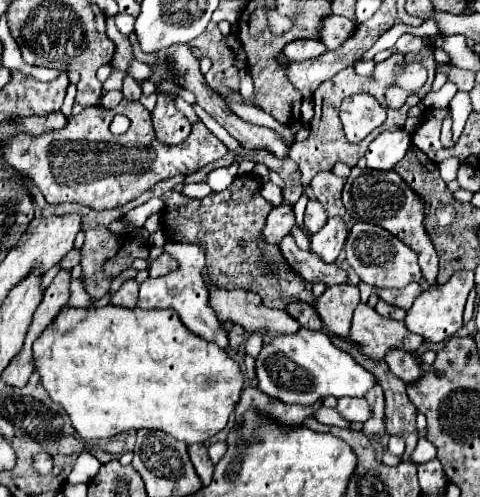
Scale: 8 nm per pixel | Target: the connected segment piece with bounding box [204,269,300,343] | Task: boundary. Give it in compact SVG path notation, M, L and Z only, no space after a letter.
M204 269L204 283L208 285L208 295L210 295L210 307L216 311L216 317L220 321L234 321L238 325L242 325L246 331L260 331L266 329L264 333L264 341L268 343L272 339L272 335L276 333L296 333L296 329L300 329L300 323L296 319L292 319L284 309L268 309L264 305L258 305L258 295L246 289L220 289L214 287L208 279L208 271Z

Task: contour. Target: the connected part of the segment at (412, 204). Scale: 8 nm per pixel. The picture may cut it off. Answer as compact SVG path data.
M352 167L342 191L342 203L354 221L366 221L390 231L394 237L404 241L416 255L422 269L422 277L428 285L436 285L438 255L424 231L424 201L398 177L394 171L372 171L368 167Z

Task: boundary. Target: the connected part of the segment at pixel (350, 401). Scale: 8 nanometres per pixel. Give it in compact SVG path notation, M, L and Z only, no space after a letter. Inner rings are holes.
M342 397L338 399L338 405L336 405L336 411L350 423L364 423L372 417L372 411L368 409L368 403L358 397Z

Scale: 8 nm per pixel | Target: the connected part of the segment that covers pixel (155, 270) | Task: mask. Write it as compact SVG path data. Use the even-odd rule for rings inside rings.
M162 253L160 257L156 257L152 261L152 277L170 273L172 269L176 269L176 259L172 259L172 255L168 255L168 253Z

